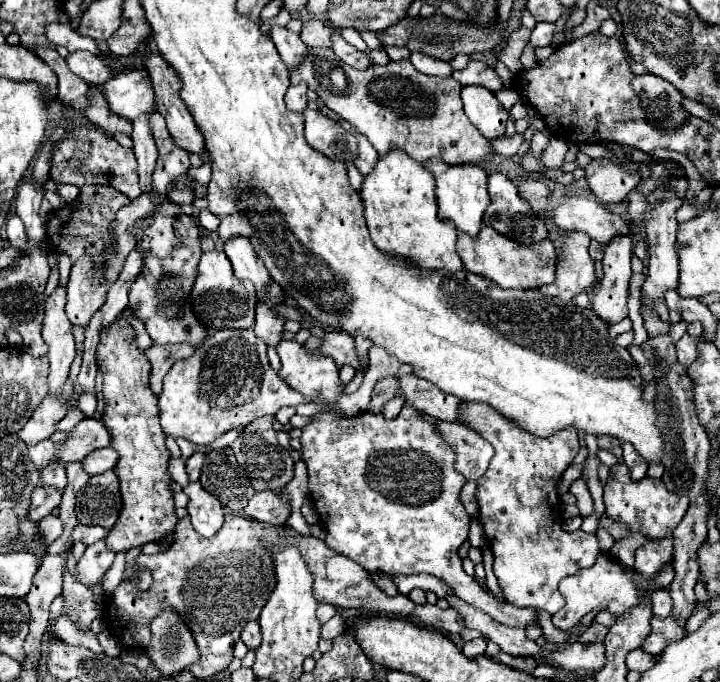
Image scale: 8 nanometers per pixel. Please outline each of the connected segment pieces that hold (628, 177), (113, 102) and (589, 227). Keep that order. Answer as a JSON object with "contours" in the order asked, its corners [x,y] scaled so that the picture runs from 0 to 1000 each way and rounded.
{"contours":[[[[819,235],[814,243],[814,267],[822,284],[836,299],[861,299],[869,293],[875,279],[883,276],[883,261],[889,267],[886,249],[869,249],[850,235]]],[[[203,103],[164,109],[161,114],[153,114],[142,132],[153,161],[169,173],[186,176],[189,170],[214,161],[214,132]]],[[[811,287],[783,290],[781,299],[772,308],[767,308],[764,317],[781,337],[811,340],[836,358],[850,355],[856,343],[881,343],[875,328],[864,317],[844,311],[839,302]]]]}

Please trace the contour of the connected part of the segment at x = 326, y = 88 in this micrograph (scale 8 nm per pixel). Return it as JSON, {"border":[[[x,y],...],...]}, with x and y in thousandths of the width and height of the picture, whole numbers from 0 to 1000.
{"border":[[[431,70],[428,85],[422,85],[417,97],[408,97],[403,103],[403,120],[417,123],[417,117],[428,120],[428,126],[461,164],[467,164],[475,176],[486,179],[497,196],[508,199],[528,229],[533,229],[542,217],[556,217],[578,238],[608,232],[619,240],[658,240],[683,223],[681,205],[675,205],[656,185],[656,179],[650,179],[650,170],[644,167],[639,144],[642,123],[631,114],[592,111],[581,106],[569,88],[553,88],[536,97],[514,97],[511,103],[494,103],[472,91],[461,70]]]}

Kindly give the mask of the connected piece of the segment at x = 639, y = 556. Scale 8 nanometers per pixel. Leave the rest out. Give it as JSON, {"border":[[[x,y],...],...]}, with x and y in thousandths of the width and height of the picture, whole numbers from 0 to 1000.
{"border":[[[933,789],[908,792],[883,806],[881,836],[892,848],[903,848],[917,836],[917,830],[922,830],[931,821],[933,821]]]}

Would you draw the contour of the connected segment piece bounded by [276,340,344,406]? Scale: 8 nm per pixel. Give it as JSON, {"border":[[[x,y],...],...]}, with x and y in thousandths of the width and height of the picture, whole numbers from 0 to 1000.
{"border":[[[411,499],[389,501],[383,516],[386,516],[389,528],[392,528],[389,554],[394,554],[400,560],[400,566],[414,572],[417,578],[422,578],[422,581],[442,581],[439,589],[453,592],[453,595],[464,592],[467,584],[475,578],[478,563],[469,554],[469,540],[461,531],[461,525],[456,525],[450,519],[428,519],[428,513],[422,513],[422,507],[414,504]]]}

